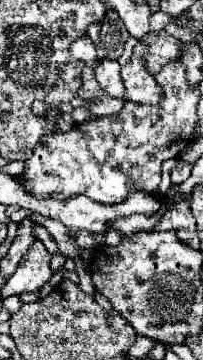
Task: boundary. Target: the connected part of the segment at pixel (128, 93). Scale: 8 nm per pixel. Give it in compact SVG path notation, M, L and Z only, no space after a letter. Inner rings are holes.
M136 44L132 60L122 66L122 82L124 82L124 100L138 104L158 104L162 98L160 86L154 82L154 76L146 72L142 56L146 46Z

